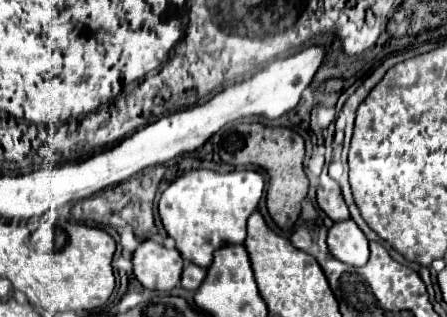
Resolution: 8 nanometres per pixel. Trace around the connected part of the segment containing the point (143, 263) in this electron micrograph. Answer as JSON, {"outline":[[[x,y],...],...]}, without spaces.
{"outline":[[[145,240],[133,254],[133,274],[149,290],[173,290],[181,280],[181,272],[183,258],[175,248]]]}

